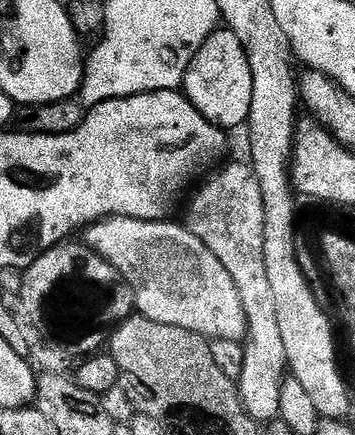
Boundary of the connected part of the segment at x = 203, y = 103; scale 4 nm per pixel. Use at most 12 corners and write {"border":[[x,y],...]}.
{"border":[[218,33],[196,53],[183,90],[229,132],[253,111],[241,41]]}

